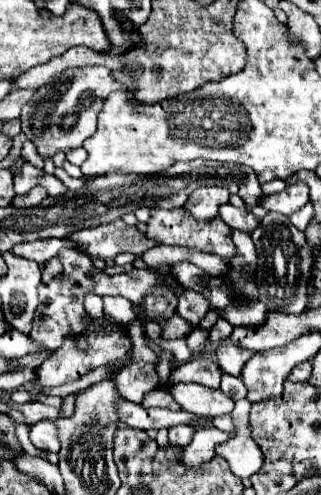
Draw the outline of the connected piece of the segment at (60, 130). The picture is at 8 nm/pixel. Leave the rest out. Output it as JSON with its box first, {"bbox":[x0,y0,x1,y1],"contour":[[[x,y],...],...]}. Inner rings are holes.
{"bbox":[20,67,124,159],"contour":[[[84,67],[84,69],[68,69],[52,83],[42,85],[36,91],[36,99],[24,107],[20,121],[22,121],[22,133],[36,145],[36,151],[42,159],[54,157],[58,151],[70,151],[76,149],[96,131],[96,117],[102,109],[104,99],[108,93],[124,89],[120,83],[112,83],[110,69],[106,67]]]}

